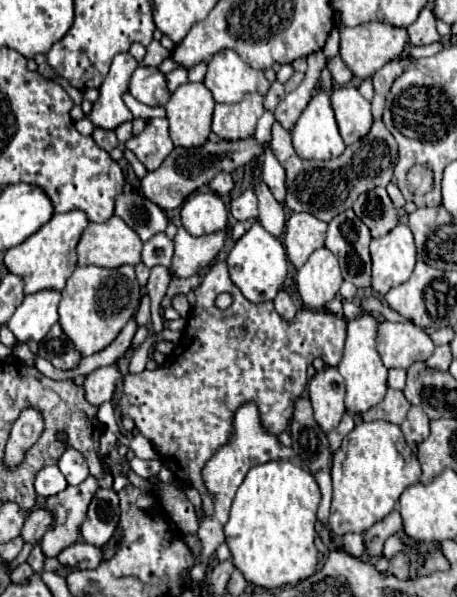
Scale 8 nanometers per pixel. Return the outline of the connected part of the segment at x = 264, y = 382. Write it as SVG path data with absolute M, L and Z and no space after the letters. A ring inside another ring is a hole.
M224 260L214 262L208 272L204 274L196 292L196 304L188 316L188 324L182 332L182 340L178 348L166 358L162 366L156 370L144 370L140 374L126 374L124 376L124 390L120 398L120 410L124 416L130 416L136 422L140 434L144 434L156 448L160 460L174 472L174 476L200 492L204 514L210 518L214 514L212 498L202 482L202 466L210 456L228 442L232 434L232 414L244 402L256 402L262 424L268 432L280 434L286 430L288 420L292 418L294 402L304 394L306 388L306 368L312 364L314 358L322 358L326 366L338 366L342 358L342 348L346 340L346 320L338 314L326 310L308 310L302 308L294 316L292 322L280 318L274 310L274 304L268 302L248 302L236 284L228 276L228 264ZM222 292L230 292L234 302L230 308L220 310L216 308L216 296Z

